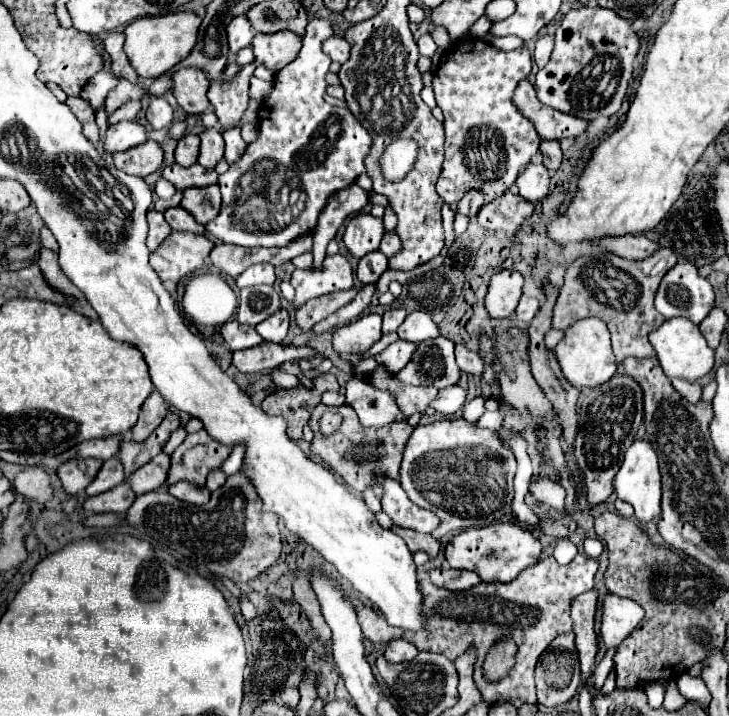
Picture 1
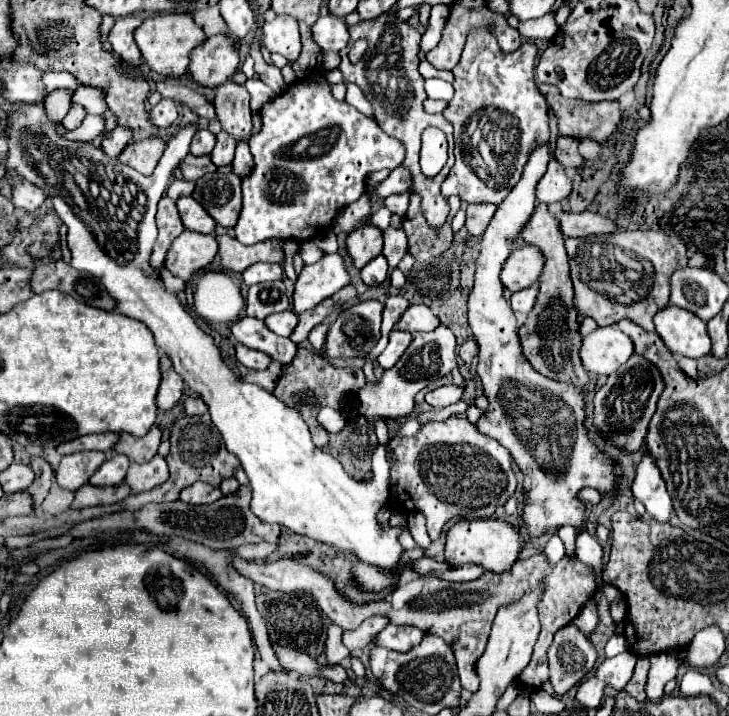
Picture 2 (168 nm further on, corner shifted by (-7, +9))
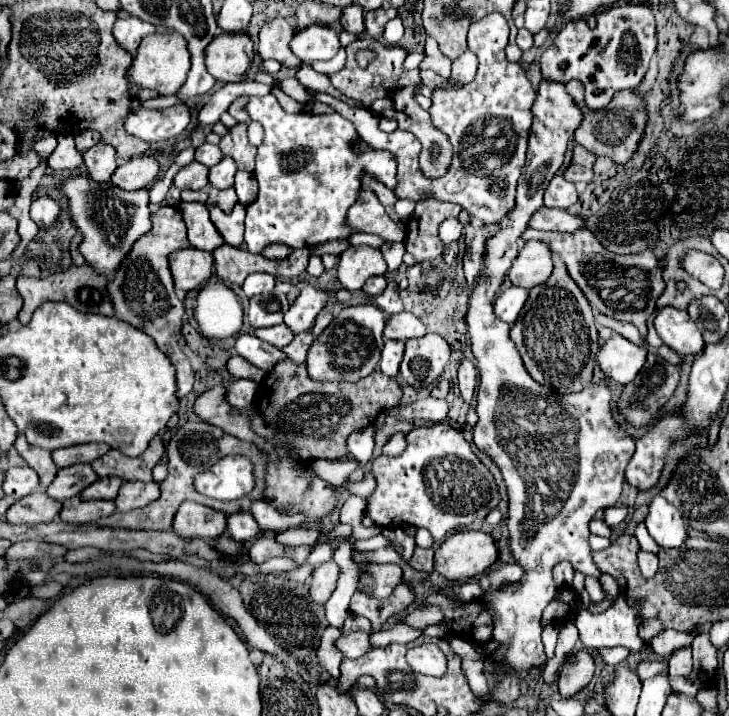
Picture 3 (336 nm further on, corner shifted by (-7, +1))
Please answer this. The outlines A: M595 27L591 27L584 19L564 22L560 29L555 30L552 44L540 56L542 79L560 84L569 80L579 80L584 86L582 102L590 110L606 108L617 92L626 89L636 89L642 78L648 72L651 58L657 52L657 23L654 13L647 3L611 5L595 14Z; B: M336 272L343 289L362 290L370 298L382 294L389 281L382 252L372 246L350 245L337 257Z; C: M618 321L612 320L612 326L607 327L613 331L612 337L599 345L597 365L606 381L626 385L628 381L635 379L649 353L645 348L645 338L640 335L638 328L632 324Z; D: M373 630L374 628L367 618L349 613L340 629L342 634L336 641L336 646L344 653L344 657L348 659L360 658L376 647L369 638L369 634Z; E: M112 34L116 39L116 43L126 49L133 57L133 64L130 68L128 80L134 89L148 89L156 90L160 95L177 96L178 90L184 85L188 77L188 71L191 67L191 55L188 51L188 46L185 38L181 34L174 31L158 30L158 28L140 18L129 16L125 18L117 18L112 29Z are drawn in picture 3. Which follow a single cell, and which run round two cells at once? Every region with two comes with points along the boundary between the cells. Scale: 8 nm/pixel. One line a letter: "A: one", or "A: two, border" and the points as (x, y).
A: one
B: two, border (385, 275), (372, 275), (363, 284), (361, 289)
C: two, border (613, 333), (619, 333), (628, 340), (644, 347)
D: two, border (341, 635), (360, 630), (368, 636)
E: two, border (159, 31), (148, 34), (138, 44), (135, 57)

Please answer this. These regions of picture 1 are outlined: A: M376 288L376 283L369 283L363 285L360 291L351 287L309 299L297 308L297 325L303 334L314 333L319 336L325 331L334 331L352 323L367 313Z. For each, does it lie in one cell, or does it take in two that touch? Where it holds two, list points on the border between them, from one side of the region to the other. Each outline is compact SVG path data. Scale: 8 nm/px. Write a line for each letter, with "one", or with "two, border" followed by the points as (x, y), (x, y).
A: two, border (358, 291), (351, 300), (319, 320), (309, 330), (310, 332)

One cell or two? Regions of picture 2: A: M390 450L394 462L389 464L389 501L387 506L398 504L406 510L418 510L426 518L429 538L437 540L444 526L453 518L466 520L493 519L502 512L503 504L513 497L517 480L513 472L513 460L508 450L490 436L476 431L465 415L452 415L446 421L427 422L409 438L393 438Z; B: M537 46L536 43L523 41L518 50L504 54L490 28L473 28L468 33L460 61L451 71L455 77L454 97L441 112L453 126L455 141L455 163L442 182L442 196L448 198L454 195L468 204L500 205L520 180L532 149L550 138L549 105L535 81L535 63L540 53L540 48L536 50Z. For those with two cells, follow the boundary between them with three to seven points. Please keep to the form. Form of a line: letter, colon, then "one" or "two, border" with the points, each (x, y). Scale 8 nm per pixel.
A: one
B: one

